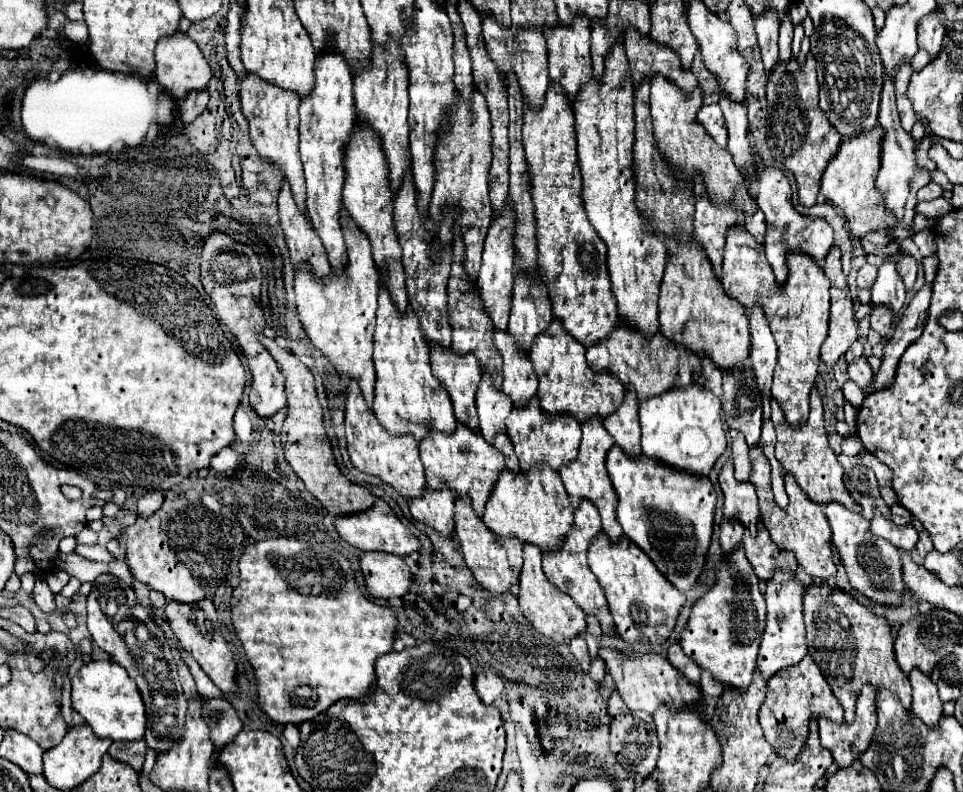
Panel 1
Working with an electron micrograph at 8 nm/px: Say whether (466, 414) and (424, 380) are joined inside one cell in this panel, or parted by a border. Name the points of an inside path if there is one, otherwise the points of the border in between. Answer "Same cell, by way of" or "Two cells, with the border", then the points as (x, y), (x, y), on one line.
Two cells, with the border (431, 348), (430, 361), (432, 373), (447, 391), (458, 423)

